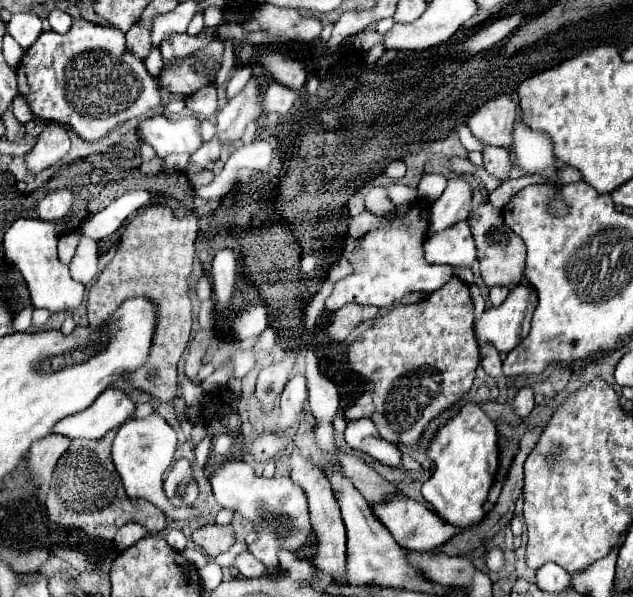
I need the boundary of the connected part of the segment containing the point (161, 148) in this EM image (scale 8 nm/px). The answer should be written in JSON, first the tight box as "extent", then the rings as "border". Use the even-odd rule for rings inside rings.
{"extent":[138,115,202,157],"border":[[[164,115],[142,119],[138,135],[144,143],[150,143],[156,149],[158,157],[166,157],[168,153],[192,155],[202,145],[198,135],[198,119],[194,115],[184,115],[178,121]]]}

